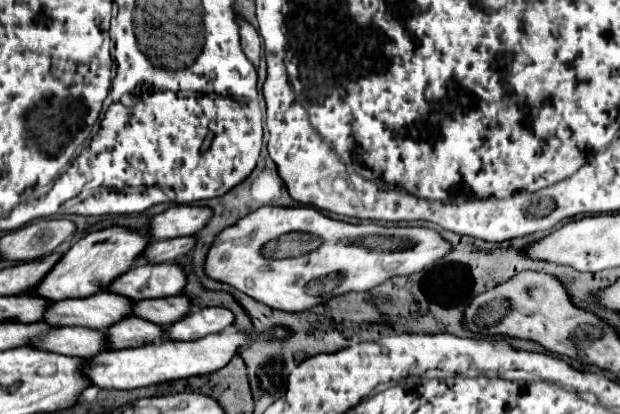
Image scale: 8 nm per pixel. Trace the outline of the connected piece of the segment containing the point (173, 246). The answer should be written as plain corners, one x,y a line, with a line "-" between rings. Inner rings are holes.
192,236
150,242
148,248
142,252
140,262
174,262
176,258
182,258
188,250
192,250
192,246
194,246

